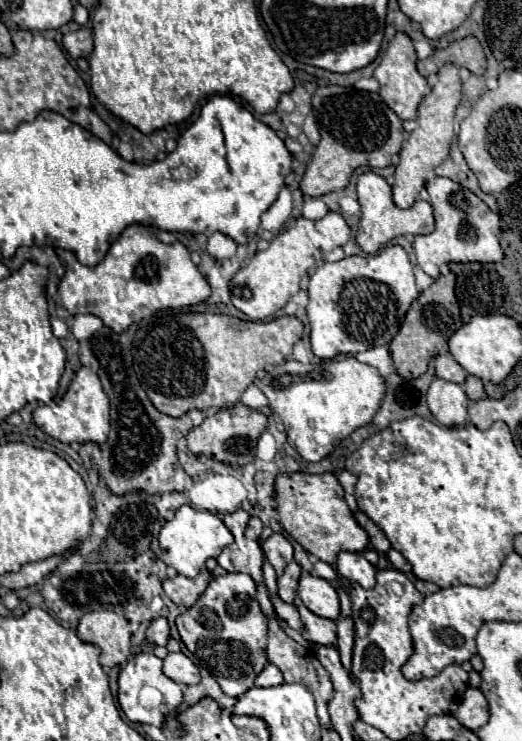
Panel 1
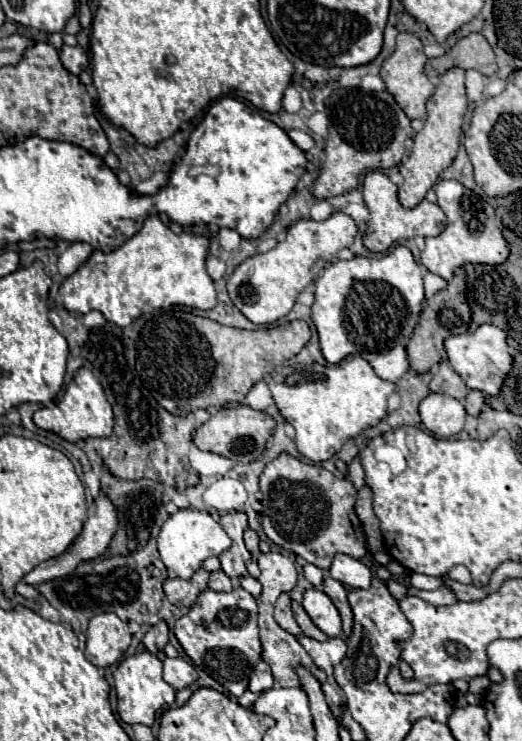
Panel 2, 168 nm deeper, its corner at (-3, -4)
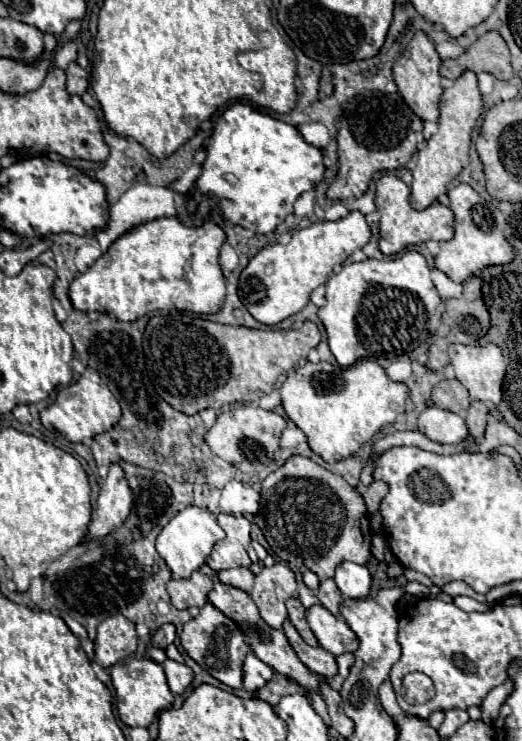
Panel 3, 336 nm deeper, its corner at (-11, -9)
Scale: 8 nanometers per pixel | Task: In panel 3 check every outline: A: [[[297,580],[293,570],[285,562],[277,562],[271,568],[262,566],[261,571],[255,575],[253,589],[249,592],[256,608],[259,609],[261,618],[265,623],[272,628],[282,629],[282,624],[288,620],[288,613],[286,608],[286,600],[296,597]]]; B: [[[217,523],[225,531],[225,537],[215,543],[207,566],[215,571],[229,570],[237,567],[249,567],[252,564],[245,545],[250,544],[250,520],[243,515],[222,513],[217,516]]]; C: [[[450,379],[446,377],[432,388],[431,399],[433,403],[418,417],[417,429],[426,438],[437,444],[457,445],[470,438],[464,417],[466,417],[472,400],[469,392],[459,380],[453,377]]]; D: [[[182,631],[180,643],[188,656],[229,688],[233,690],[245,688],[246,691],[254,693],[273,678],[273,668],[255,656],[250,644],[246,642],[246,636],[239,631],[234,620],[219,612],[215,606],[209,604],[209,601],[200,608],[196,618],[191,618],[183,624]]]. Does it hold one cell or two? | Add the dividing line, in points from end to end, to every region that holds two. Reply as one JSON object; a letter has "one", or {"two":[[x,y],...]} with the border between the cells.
{"A":"one","B":"one","C":{"two":[[432,405],[454,411],[463,417]]},"D":{"two":[[250,650],[242,659],[242,687]]}}

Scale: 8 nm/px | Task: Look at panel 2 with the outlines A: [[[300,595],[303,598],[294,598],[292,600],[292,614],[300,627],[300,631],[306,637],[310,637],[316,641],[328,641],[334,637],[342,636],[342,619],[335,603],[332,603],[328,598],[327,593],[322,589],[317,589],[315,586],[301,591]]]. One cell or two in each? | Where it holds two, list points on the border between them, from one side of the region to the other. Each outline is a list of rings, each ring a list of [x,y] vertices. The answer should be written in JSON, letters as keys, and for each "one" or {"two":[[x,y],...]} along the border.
{"A":{"two":[[299,599],[306,614],[328,638]]}}

